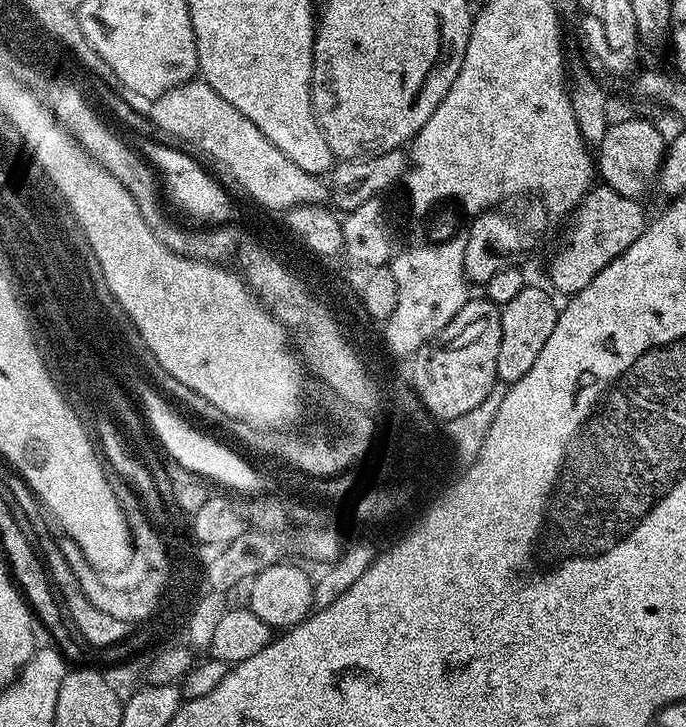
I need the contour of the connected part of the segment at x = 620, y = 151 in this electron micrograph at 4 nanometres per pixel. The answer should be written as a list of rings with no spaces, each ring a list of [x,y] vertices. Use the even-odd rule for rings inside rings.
[[[620,120],[609,123],[605,138],[602,139],[598,151],[594,156],[594,164],[598,169],[598,176],[603,183],[610,185],[618,194],[626,194],[626,198],[643,197],[648,187],[657,183],[660,175],[660,165],[664,163],[666,151],[666,136],[659,132],[648,120]]]

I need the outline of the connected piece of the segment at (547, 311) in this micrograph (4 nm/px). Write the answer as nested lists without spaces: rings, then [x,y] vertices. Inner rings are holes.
[[[529,283],[522,290],[518,290],[516,297],[510,298],[510,302],[500,308],[502,343],[498,346],[497,381],[504,381],[508,385],[518,382],[518,378],[522,378],[522,374],[527,374],[530,366],[534,366],[542,346],[546,346],[550,334],[554,334],[554,326],[560,313],[558,304],[552,301],[553,293],[547,287],[544,288]]]

